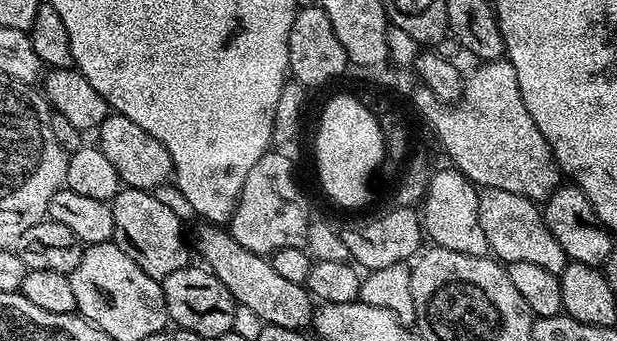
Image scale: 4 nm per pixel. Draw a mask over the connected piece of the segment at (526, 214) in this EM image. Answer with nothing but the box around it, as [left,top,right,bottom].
[479,188,568,276]

